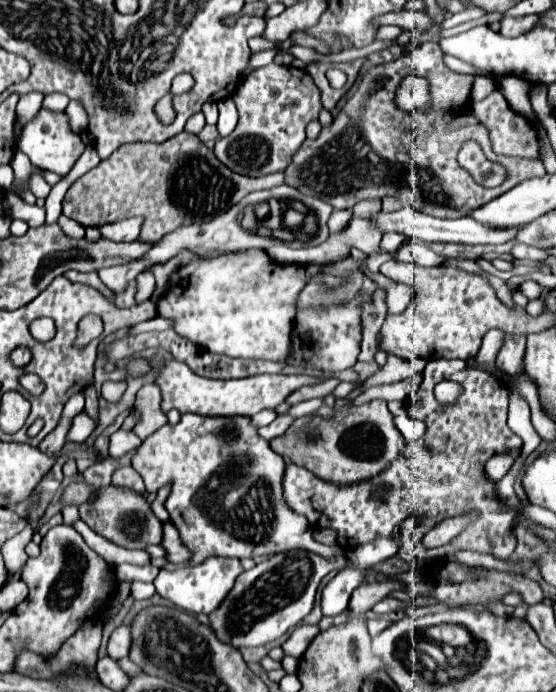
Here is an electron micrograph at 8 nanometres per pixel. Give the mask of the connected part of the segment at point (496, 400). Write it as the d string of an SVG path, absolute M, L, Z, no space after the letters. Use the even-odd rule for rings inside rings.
M429 360L423 372L423 384L413 394L413 406L409 410L413 418L427 424L427 432L421 440L405 446L401 452L402 458L391 464L391 470L385 470L381 476L369 482L337 488L319 480L307 468L289 464L283 480L285 500L295 512L305 514L311 526L327 526L329 520L329 528L333 528L337 534L337 544L345 550L377 538L401 540L401 524L409 516L421 518L421 528L417 532L423 536L439 520L477 508L479 518L467 530L441 548L425 550L427 562L453 562L453 556L461 550L475 550L481 554L491 554L499 560L507 560L517 546L515 522L519 512L499 502L499 496L495 496L497 484L485 478L483 468L485 462L495 454L523 446L521 438L507 426L509 396L511 390L503 380L481 370L471 370L463 360ZM443 380L459 382L465 390L453 406L441 406L435 400L433 388Z

